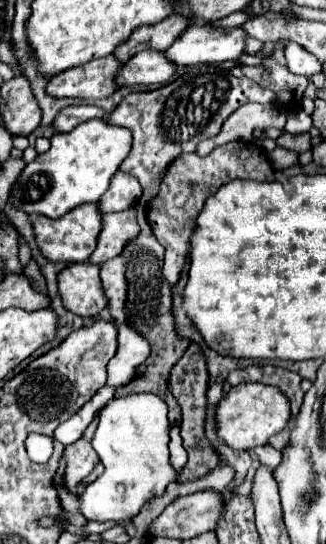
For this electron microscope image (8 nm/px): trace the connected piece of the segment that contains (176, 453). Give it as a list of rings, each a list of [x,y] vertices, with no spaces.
[[[175,426],[173,429],[170,429],[170,442],[169,442],[169,451],[170,451],[170,461],[173,468],[180,472],[185,466],[188,460],[188,454],[183,448],[182,439],[180,437],[180,426]]]

